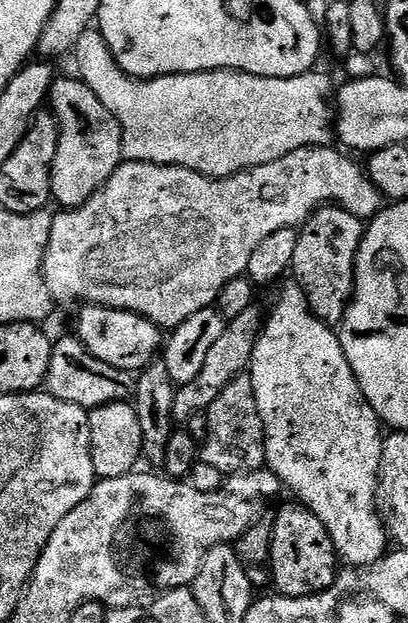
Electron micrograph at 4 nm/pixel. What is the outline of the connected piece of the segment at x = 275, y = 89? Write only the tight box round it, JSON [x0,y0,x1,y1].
[73,27,333,177]

